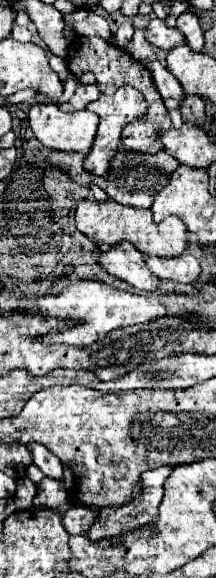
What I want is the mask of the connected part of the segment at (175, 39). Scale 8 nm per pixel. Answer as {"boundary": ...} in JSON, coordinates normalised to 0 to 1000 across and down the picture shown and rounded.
{"boundary":[[[718,29],[718,33],[699,33],[699,40],[681,47],[681,71],[736,85],[782,88],[782,85],[856,74],[856,64],[819,47],[782,47],[764,33]]]}

